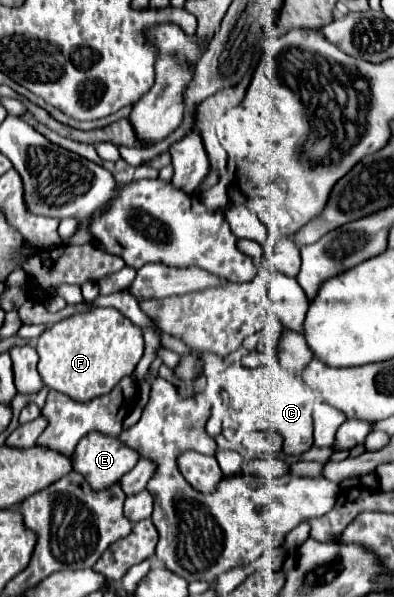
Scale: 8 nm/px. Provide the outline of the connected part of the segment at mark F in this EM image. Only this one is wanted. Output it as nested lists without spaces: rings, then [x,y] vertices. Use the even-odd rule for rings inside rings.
[[[93,308],[91,312],[75,314],[53,324],[39,336],[39,374],[45,386],[77,402],[87,402],[111,392],[123,376],[129,376],[141,360],[143,350],[145,342],[141,328],[131,324],[131,320],[115,308]]]

